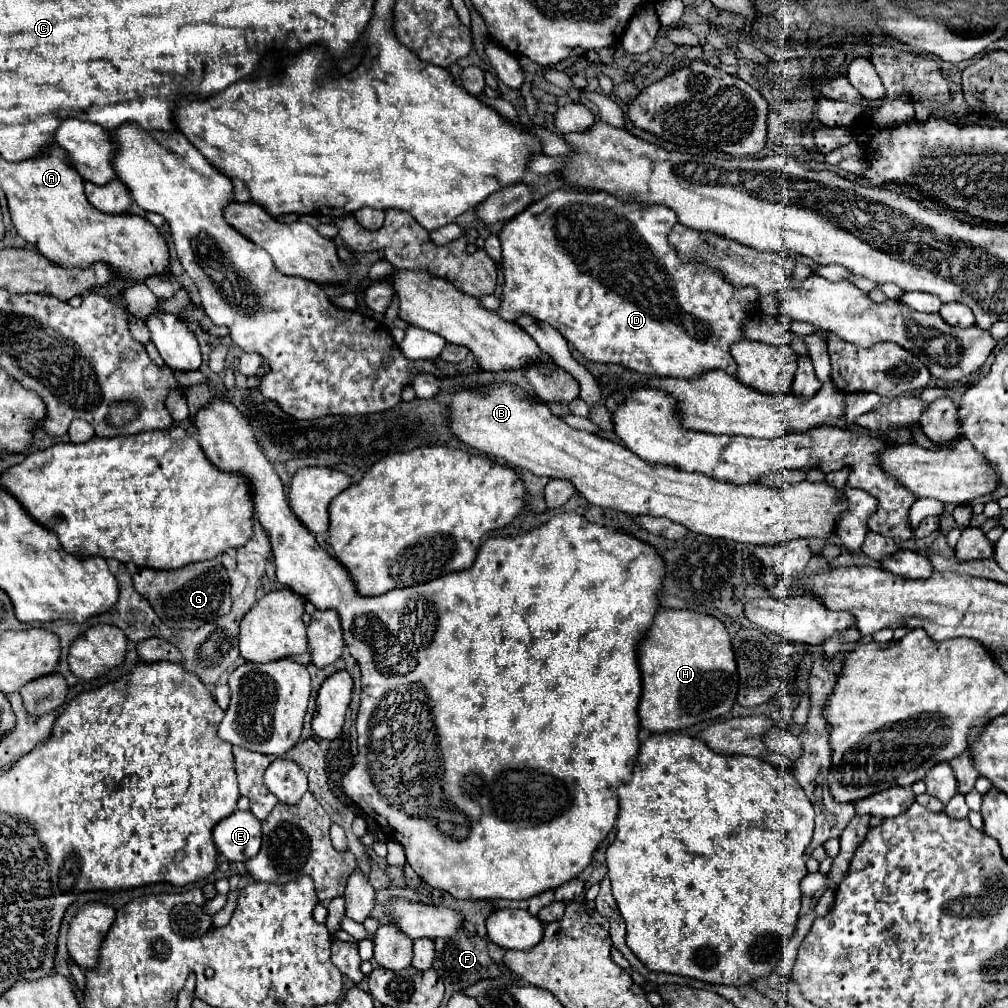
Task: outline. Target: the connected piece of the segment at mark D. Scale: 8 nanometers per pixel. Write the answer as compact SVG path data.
M565 189L565 191L553 191L549 197L535 201L527 209L505 223L505 227L499 233L499 241L503 247L503 275L505 275L505 287L503 287L503 303L501 309L497 309L499 317L505 321L515 321L523 313L531 313L533 317L547 321L553 329L557 329L569 343L577 347L577 351L597 363L617 363L625 369L647 373L647 375L661 375L661 377L697 377L699 373L705 373L709 369L721 369L727 375L735 375L737 363L733 361L729 353L729 345L745 339L743 327L751 314L747 309L759 301L759 293L755 289L735 289L729 281L725 281L723 273L719 269L709 267L705 263L693 263L679 259L679 253L667 243L667 235L671 227L677 223L675 211L667 209L665 205L631 205L629 201L615 199L613 193L603 191L579 191L579 189Z

